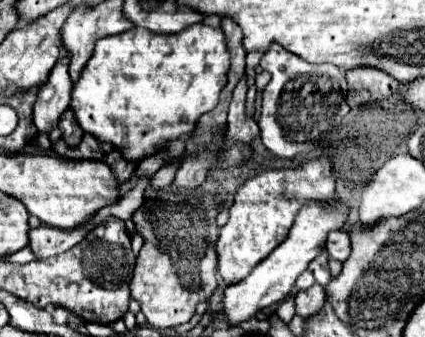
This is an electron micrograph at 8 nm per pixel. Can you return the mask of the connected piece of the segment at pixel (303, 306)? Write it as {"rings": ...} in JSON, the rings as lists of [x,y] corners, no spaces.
{"rings":[[[316,283],[306,291],[296,293],[296,315],[300,317],[312,317],[324,307],[324,289]]]}

